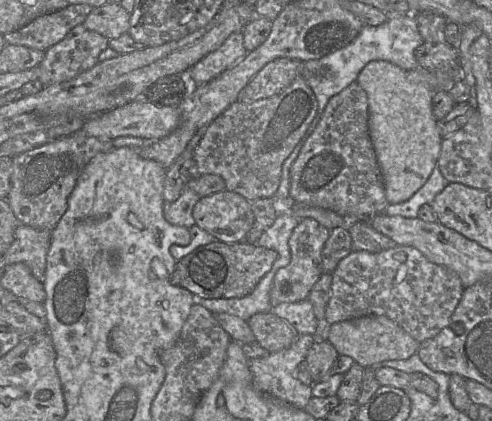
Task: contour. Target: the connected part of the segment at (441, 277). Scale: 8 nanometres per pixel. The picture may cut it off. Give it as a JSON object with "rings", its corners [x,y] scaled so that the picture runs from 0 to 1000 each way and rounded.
{"rings":[[[805,582],[752,601],[713,596],[675,648],[667,772],[746,748],[783,748],[850,812],[884,800],[915,762],[943,682],[933,656],[872,620],[850,591]]]}

